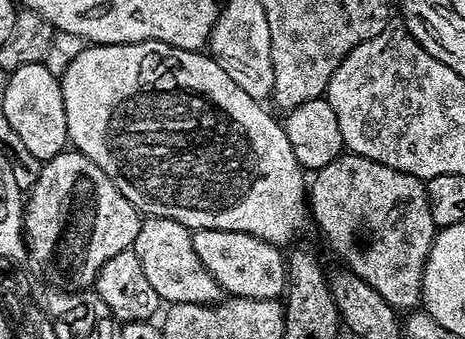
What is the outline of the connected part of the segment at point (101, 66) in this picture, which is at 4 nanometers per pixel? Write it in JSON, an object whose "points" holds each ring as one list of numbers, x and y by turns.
{"points":[[145,40,139,44,96,44,93,46,83,47,80,54,76,54,76,58,72,58,72,62,66,68,61,69,60,79,62,81,62,93,64,94,64,118,68,118,68,140,77,151,83,152,92,162,96,162,96,166,100,166,100,170,104,170,104,174,108,174,108,178,116,186,116,190,120,190,120,194,124,194,124,198,128,198,128,202,132,202,132,206,138,208,139,213,146,216,159,216,160,218,172,218,176,222,180,222,185,228,215,228,216,230,232,230,233,232,243,232,244,234,252,234,256,238,260,238,269,244,277,244,279,246,290,246,299,239,298,236,306,228,306,220,308,224,308,180,304,175,302,165,296,162,296,154,292,154,292,145,288,142,288,134,285,127,281,123,278,124,265,112,263,105,259,101,253,100,240,90,236,83,220,70,220,66,216,64,213,58,205,51,189,52,188,50,180,50,173,48,171,44,165,44,159,40]]}

